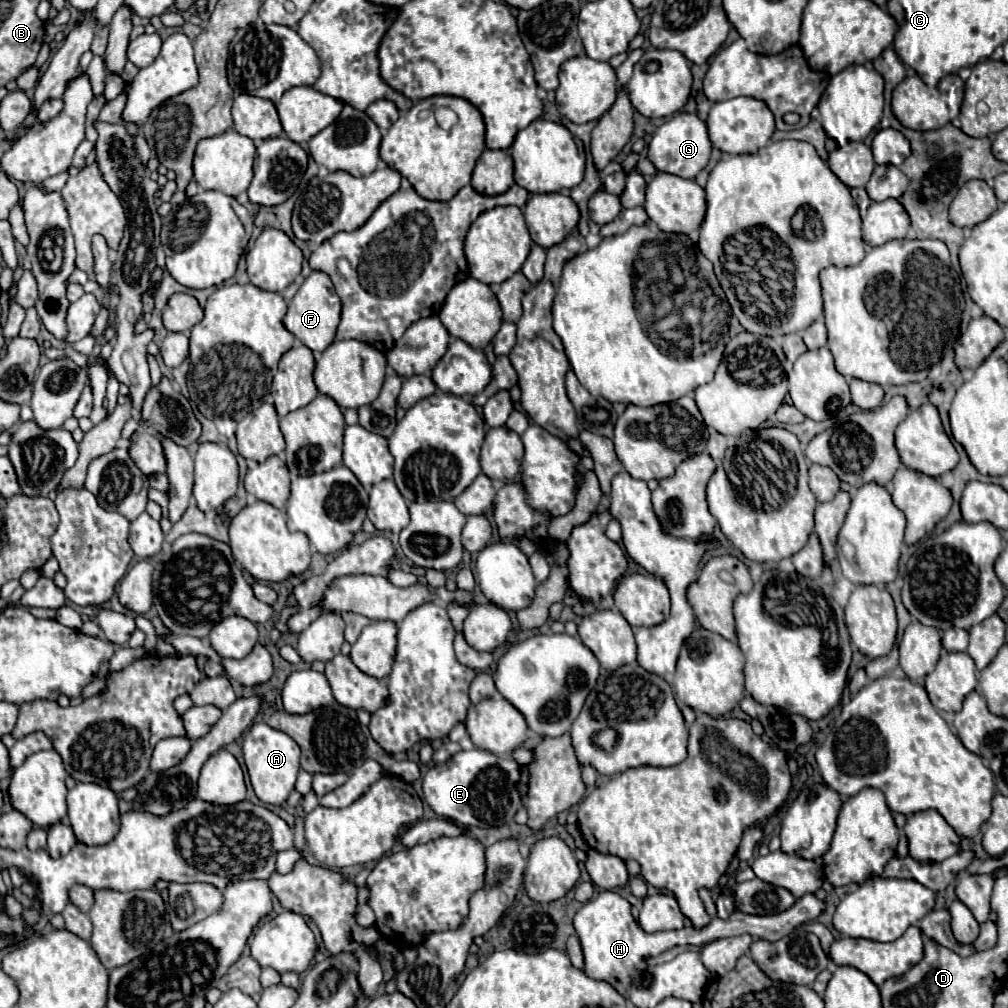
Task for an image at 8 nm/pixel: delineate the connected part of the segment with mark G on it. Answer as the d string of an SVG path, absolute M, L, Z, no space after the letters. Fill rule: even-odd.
M677 112L671 120L661 124L649 144L649 160L659 172L669 172L681 178L695 178L709 162L711 140L707 136L707 124L697 114Z

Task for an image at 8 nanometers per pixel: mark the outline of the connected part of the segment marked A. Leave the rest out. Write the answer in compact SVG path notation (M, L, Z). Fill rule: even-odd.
M255 722L243 740L243 756L245 764L251 776L251 786L257 794L257 798L263 804L283 804L289 796L289 792L295 786L295 778L299 772L299 756L301 750L293 738L289 738L285 732L275 730L267 726L265 722Z

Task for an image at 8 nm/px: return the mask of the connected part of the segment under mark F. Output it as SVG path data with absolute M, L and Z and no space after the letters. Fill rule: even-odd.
M315 270L305 278L299 292L293 296L289 310L283 318L283 324L307 348L311 348L313 352L323 352L335 340L335 330L339 326L339 320L341 320L341 300L333 288L333 282L325 272Z

